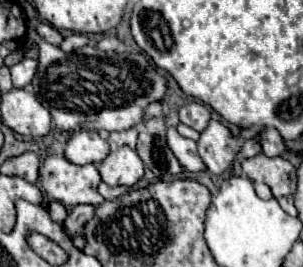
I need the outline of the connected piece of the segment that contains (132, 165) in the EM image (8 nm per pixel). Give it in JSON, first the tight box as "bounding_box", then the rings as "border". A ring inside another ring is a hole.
{"bounding_box":[97,146,145,186],"border":[[[129,146],[113,150],[103,162],[97,164],[97,170],[109,186],[135,186],[145,174],[139,154]]]}

